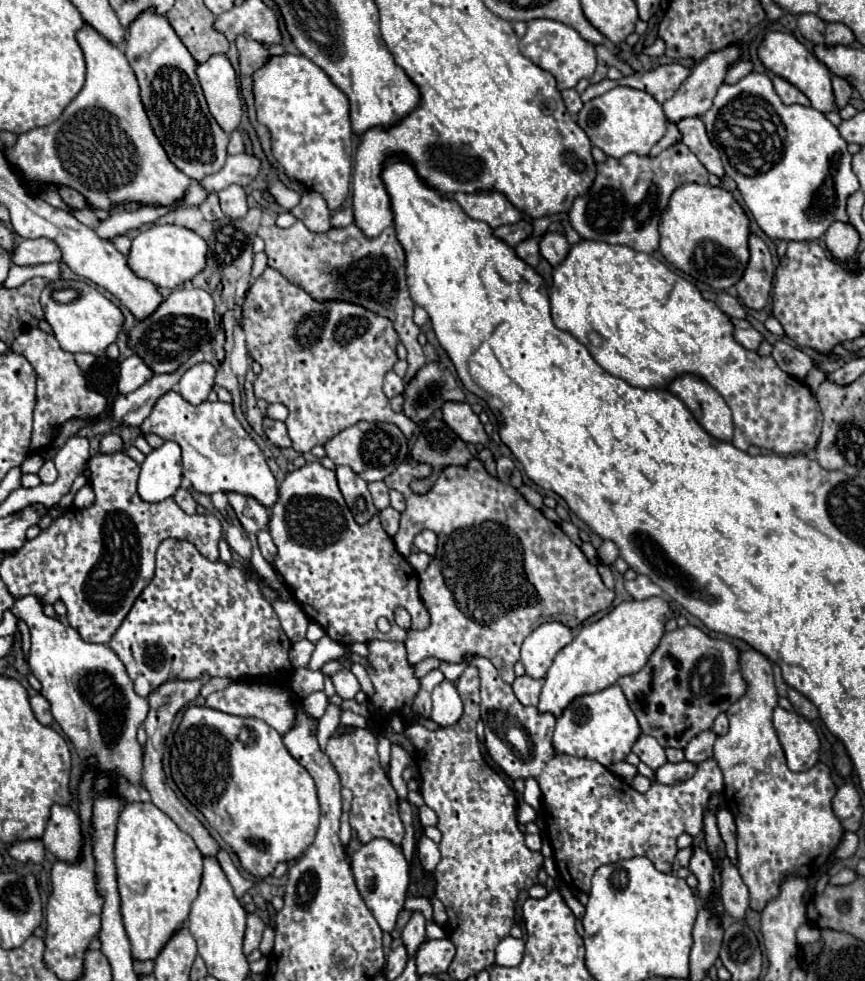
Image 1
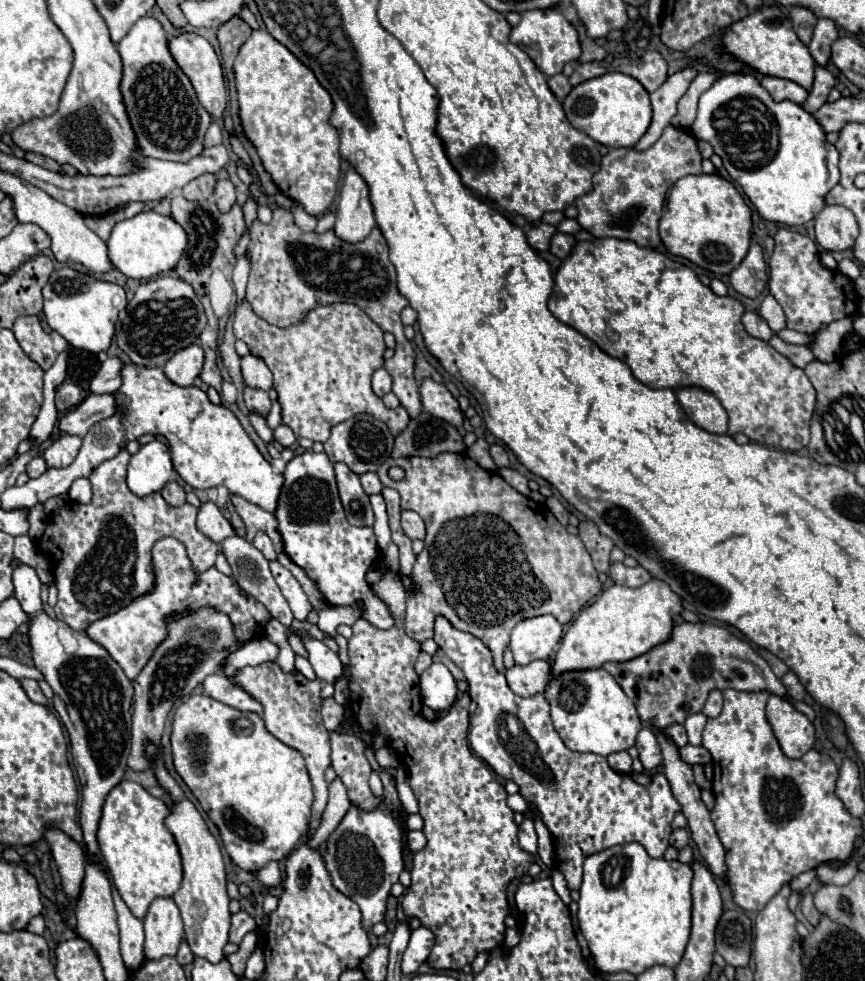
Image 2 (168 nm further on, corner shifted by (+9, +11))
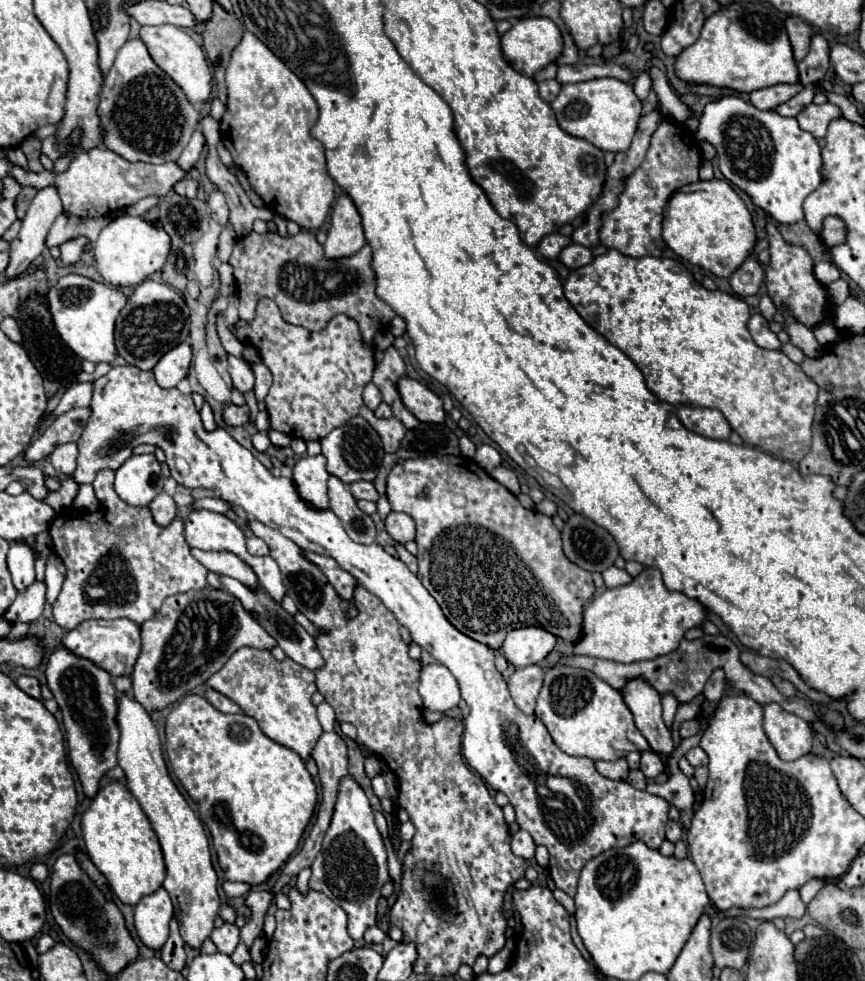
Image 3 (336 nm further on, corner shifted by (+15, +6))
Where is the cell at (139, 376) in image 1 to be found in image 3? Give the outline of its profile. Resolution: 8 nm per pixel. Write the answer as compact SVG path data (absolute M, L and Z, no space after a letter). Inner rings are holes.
M79 383L79 385L73 385L71 389L67 389L67 393L61 397L59 405L49 411L47 415L43 415L39 421L49 421L49 419L55 419L59 415L63 415L65 411L73 409L73 407L87 407L89 405L89 397L93 393L93 385L91 383Z

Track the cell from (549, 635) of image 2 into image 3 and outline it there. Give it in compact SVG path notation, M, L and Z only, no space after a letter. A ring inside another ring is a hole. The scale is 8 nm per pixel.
M521 627L507 633L503 651L509 663L515 667L525 667L543 661L555 647L555 641L555 635L547 633L541 627Z

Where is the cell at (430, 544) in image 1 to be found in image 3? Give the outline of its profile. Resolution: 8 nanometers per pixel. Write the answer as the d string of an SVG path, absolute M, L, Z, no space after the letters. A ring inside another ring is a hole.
M391 511L385 517L385 531L397 541L397 543L407 543L415 539L415 523L407 513L397 513Z

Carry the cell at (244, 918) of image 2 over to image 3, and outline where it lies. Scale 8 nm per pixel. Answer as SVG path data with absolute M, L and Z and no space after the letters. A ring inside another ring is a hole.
M225 923L219 929L213 929L211 933L211 941L217 945L219 953L231 955L235 951L235 947L239 945L239 929L231 923Z

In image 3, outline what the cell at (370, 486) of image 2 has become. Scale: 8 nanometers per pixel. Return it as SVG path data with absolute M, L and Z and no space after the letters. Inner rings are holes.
M357 481L357 483L349 485L349 489L351 489L355 499L367 499L367 501L377 501L379 499L379 493L375 491L373 483L369 483L369 481Z

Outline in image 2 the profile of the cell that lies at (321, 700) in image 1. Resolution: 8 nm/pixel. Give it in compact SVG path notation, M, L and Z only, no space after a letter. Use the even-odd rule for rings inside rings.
M297 656L297 658L295 658L295 668L297 668L297 672L301 672L307 680L315 680L315 678L317 678L315 672L313 672L313 668L311 668L311 664L309 664L309 660L303 658L303 656Z

